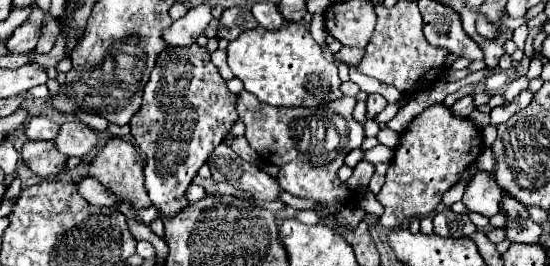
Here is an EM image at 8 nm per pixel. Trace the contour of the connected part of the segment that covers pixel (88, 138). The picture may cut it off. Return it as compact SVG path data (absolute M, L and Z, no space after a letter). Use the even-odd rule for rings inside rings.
M71 121L71 123L63 123L59 127L59 133L53 139L53 143L59 153L63 153L67 157L71 157L71 155L81 157L97 145L97 135L85 123Z

